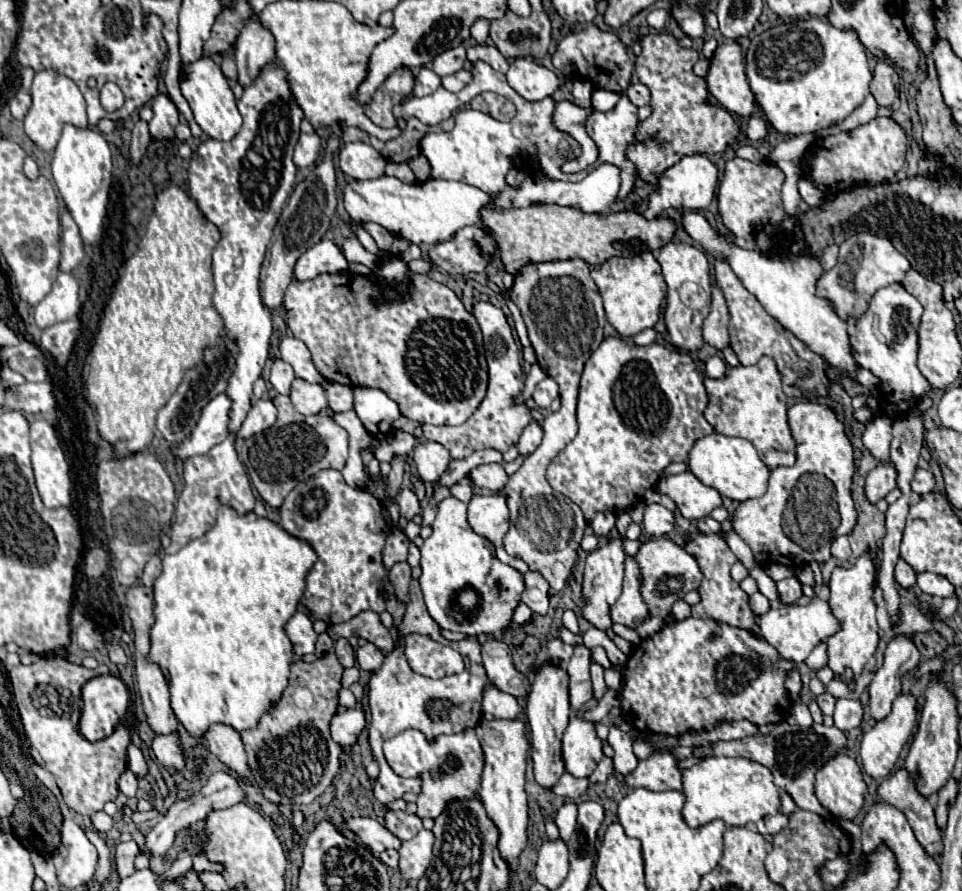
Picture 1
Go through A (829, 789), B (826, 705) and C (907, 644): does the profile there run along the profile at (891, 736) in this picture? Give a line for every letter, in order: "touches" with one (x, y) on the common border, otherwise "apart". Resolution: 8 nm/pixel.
A: touches (861, 767)
B: apart
C: touches (891, 707)

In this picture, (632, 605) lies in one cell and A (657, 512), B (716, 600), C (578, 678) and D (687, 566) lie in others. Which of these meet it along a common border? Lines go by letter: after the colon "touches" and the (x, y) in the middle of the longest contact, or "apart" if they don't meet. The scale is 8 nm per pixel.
A: apart
B: apart
C: apart
D: touches (640, 591)

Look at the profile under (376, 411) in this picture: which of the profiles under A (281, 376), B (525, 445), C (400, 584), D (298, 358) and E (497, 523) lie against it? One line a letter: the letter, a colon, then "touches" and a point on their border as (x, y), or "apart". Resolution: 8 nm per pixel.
A: apart
B: apart
C: apart
D: apart
E: apart

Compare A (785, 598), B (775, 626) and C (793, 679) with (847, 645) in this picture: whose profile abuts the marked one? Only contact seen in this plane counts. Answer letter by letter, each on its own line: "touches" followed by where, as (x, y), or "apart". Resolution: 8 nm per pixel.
A: apart
B: touches (835, 618)
C: apart

